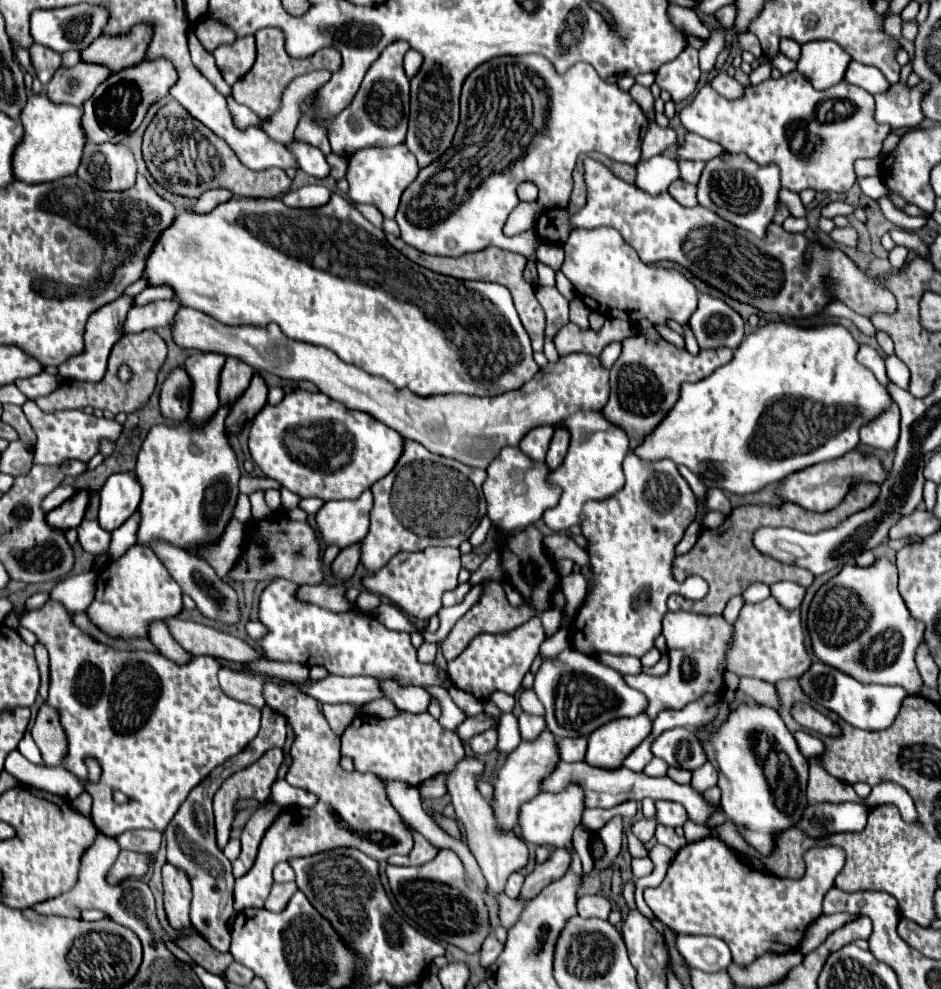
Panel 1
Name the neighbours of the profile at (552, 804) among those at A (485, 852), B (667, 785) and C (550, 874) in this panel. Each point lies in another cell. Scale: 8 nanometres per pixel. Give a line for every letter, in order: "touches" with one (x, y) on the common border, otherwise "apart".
A: touches (523, 839)
B: touches (565, 788)
C: touches (570, 853)

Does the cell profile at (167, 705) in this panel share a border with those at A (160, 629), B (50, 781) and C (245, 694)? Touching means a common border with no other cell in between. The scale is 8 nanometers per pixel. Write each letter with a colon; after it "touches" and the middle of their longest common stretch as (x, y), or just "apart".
A: touches (173, 660)
B: touches (72, 772)
C: touches (230, 696)

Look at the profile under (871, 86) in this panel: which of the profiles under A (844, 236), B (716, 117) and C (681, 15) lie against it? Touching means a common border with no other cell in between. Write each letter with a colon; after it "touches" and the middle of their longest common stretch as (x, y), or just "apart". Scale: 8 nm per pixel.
A: apart
B: touches (859, 86)
C: apart

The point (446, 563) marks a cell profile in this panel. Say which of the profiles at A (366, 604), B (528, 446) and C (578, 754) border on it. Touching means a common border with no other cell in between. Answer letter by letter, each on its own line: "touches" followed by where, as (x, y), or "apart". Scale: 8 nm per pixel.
A: touches (374, 593)
B: apart
C: apart

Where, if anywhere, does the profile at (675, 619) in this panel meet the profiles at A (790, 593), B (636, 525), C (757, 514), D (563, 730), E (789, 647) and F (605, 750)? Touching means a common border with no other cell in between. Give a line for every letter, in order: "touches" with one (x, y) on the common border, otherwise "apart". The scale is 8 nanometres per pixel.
A: apart
B: touches (662, 621)
C: touches (695, 612)
D: touches (638, 690)
E: touches (729, 647)
F: touches (649, 716)

